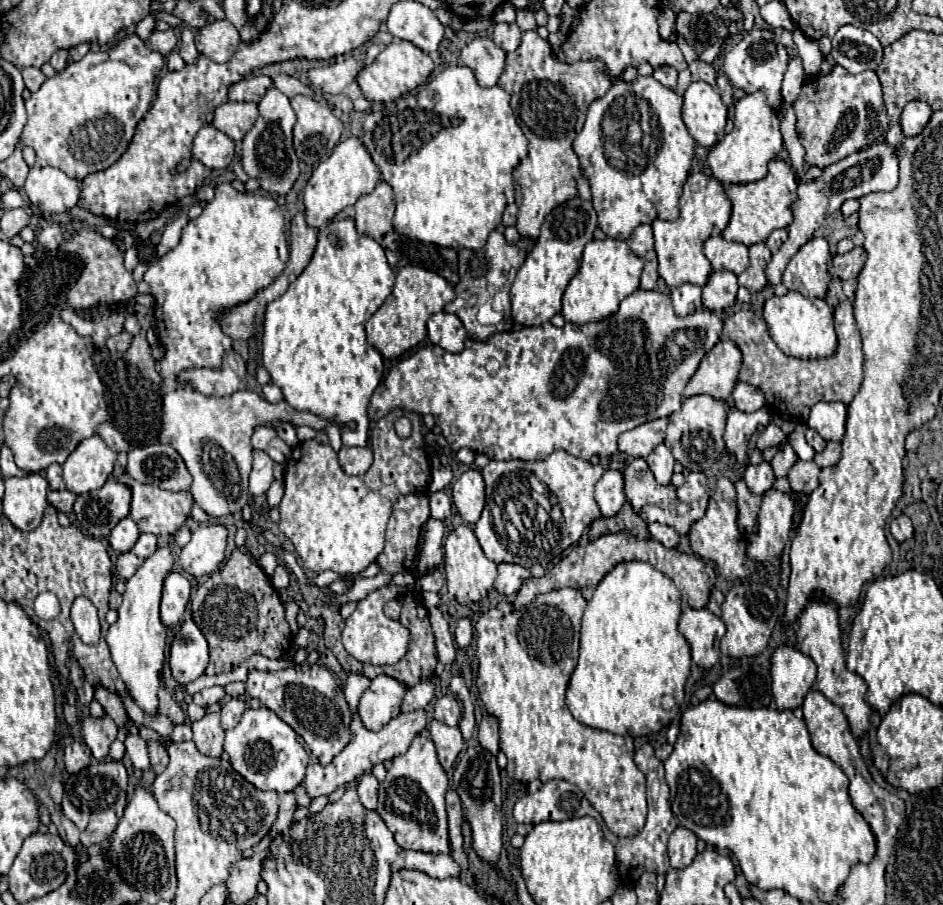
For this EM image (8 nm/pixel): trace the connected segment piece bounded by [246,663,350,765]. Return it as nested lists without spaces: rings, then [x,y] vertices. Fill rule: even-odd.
[[[320,663],[274,673],[250,669],[246,679],[246,693],[260,699],[264,707],[272,709],[282,721],[292,725],[292,729],[296,729],[296,733],[304,739],[312,755],[316,755],[322,765],[328,765],[350,741],[348,703],[340,691],[338,681],[334,681],[332,673]]]

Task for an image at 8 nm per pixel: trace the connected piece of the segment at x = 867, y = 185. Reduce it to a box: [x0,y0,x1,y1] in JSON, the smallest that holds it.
[766,143,898,285]

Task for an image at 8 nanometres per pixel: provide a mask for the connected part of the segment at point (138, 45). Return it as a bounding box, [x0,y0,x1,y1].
[20,33,164,179]

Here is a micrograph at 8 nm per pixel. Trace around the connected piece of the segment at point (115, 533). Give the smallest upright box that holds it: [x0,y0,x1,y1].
[110,517,140,553]

